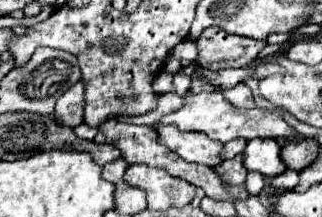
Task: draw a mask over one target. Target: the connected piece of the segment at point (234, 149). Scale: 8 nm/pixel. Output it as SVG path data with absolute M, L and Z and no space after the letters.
M235 139L235 141L229 141L225 143L225 149L223 149L223 157L225 159L231 159L235 155L239 155L247 145L247 139Z

